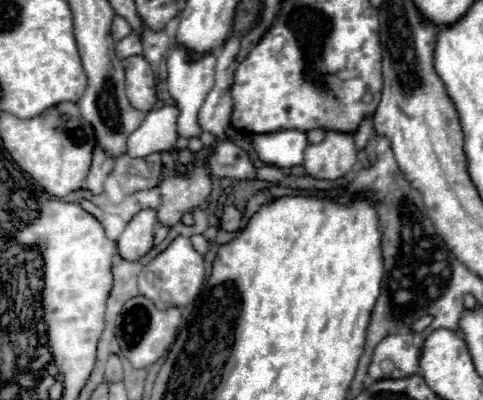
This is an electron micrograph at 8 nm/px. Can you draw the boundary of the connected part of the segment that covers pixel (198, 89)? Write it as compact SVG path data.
M174 46L170 56L168 56L168 92L174 98L174 102L178 104L180 116L178 116L178 136L184 138L198 138L202 134L202 128L198 124L198 110L206 98L206 94L212 90L214 84L214 64L216 64L216 56L208 54L200 60L190 62L186 58L184 48Z

